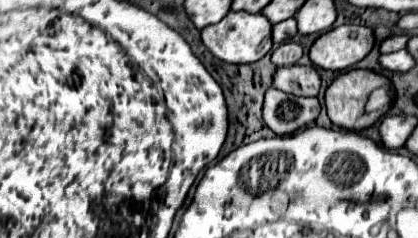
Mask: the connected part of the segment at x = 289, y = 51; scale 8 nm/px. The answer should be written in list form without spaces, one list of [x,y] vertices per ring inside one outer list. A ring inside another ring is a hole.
[[[285,42],[285,44],[281,44],[281,46],[271,54],[271,62],[273,62],[275,66],[291,66],[291,64],[295,64],[295,62],[301,58],[301,54],[303,54],[303,50],[301,50],[299,44],[295,44],[295,42]]]

